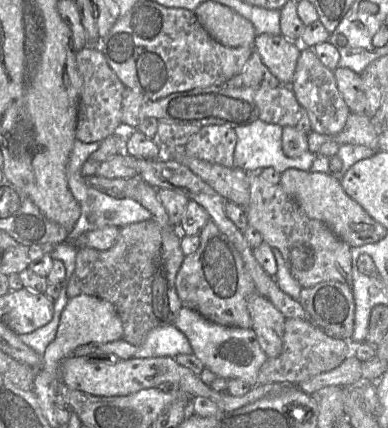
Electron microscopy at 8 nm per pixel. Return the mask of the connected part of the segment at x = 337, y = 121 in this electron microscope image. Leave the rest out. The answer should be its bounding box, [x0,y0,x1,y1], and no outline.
[289,47,351,135]

